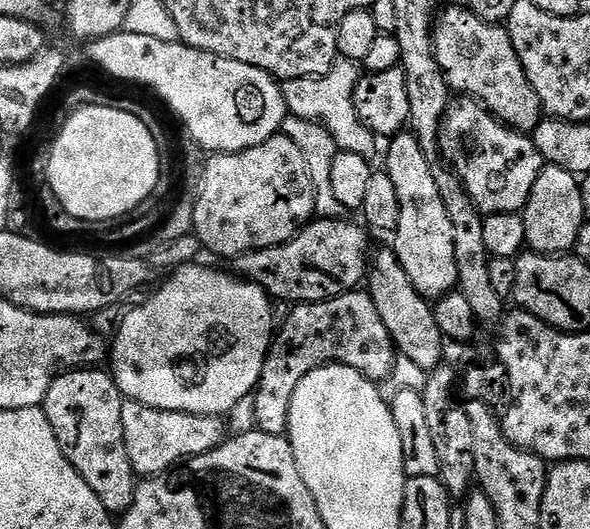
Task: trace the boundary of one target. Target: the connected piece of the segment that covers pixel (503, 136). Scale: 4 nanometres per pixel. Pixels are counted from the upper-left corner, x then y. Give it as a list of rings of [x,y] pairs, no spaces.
[[[465,95],[451,100],[450,106],[446,108],[440,134],[440,153],[443,158],[446,156],[450,160],[449,166],[462,182],[474,206],[483,215],[521,213],[528,203],[528,195],[532,195],[532,187],[536,187],[540,171],[544,168],[540,151],[536,151],[534,146],[533,136],[519,133],[509,125],[497,121],[482,102]]]

